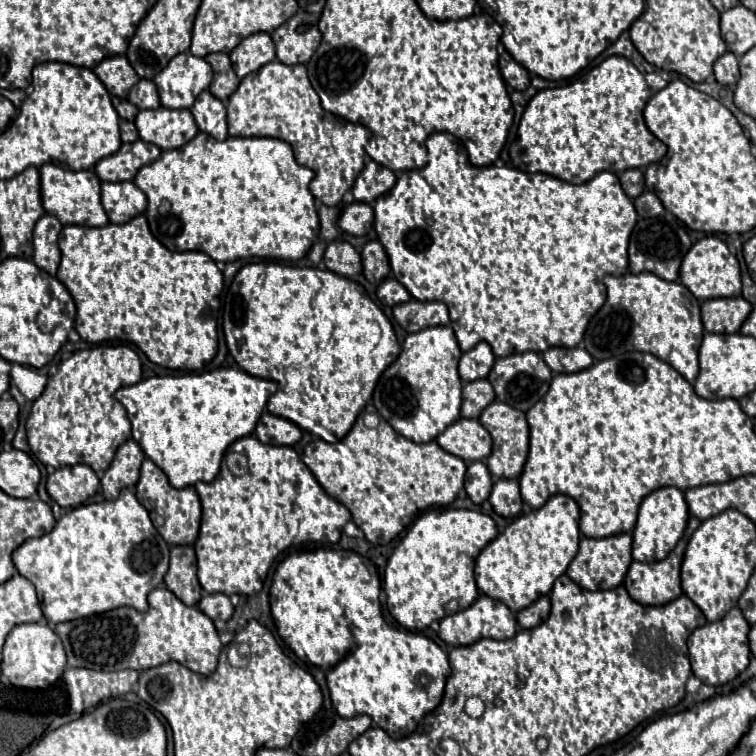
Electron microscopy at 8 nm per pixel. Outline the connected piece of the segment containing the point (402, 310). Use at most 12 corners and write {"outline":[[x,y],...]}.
{"outline":[[442,301],[400,303],[396,323],[408,333],[450,325]]}

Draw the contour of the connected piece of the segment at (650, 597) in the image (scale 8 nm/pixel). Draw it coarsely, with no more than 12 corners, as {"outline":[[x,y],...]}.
{"outline":[[701,521],[662,561],[632,561],[624,587],[642,605],[682,595],[680,563]]}

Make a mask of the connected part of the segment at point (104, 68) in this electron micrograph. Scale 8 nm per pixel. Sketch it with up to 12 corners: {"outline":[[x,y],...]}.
{"outline":[[126,55],[104,59],[94,73],[108,93],[128,97],[140,81]]}

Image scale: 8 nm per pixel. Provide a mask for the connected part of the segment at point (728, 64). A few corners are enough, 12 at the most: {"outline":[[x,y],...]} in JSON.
{"outline":[[726,51],[714,63],[718,83],[738,83],[738,57]]}

